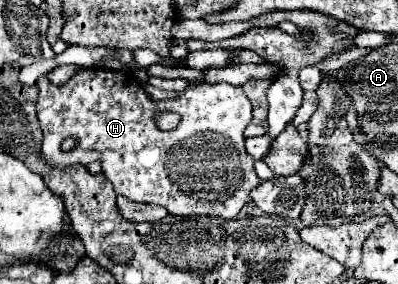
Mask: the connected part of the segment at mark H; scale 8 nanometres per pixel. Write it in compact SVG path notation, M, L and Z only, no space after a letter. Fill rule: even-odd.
M105 67L83 69L63 85L53 85L47 77L41 77L37 87L37 117L43 131L41 155L49 167L63 169L77 163L89 165L91 159L99 161L103 173L115 185L117 195L137 203L163 206L171 215L213 217L213 213L217 213L217 217L237 217L237 213L251 213L251 209L257 209L253 201L249 201L249 193L261 181L254 170L254 159L243 145L243 131L251 123L251 101L241 87L233 87L229 83L203 83L187 87L179 99L149 101L149 95L139 85L135 75ZM159 111L173 111L181 115L179 125L171 131L161 131L155 125L155 113ZM65 137L79 139L79 145L69 153L59 149Z

